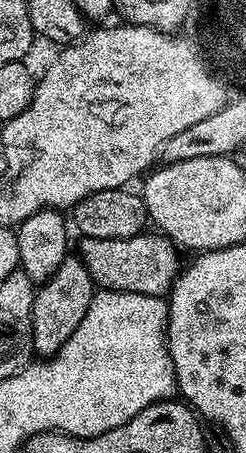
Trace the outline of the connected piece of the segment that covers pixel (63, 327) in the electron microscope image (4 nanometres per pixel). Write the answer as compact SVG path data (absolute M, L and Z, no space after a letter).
M67 254L60 269L56 269L56 273L52 273L50 280L41 284L34 293L32 341L35 356L55 355L64 345L64 341L68 341L68 337L76 333L76 325L84 321L84 313L88 313L88 305L92 305L95 290L94 278L88 273L84 261L77 254Z

